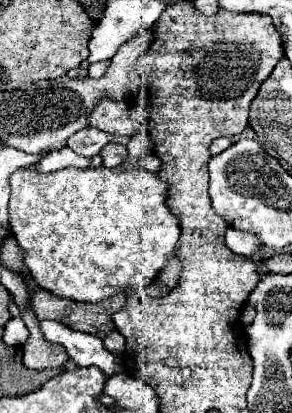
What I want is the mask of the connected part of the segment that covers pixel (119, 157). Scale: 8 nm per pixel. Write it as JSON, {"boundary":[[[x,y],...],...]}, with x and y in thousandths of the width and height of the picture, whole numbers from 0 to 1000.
{"boundary":[[[373,346],[373,351],[360,351],[360,356],[353,356],[353,366],[346,366],[353,404],[387,409],[387,404],[401,404],[408,395],[421,395],[421,390],[435,385],[435,375],[442,375],[442,366],[435,366],[435,356],[428,356],[428,351]]]}

